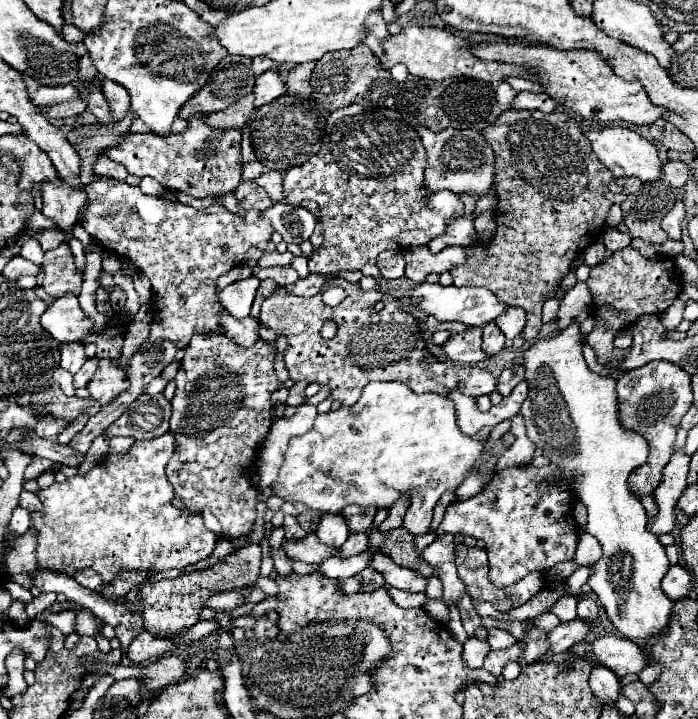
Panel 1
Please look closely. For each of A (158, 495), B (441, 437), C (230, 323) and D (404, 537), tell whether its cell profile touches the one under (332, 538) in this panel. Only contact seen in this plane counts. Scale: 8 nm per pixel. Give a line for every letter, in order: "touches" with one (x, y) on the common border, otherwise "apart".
A: apart
B: touches (331, 512)
C: apart
D: apart

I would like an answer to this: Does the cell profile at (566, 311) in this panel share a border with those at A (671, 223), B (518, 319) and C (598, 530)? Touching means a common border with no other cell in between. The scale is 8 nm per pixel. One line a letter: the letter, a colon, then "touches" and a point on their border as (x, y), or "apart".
A: apart
B: apart
C: touches (568, 326)

